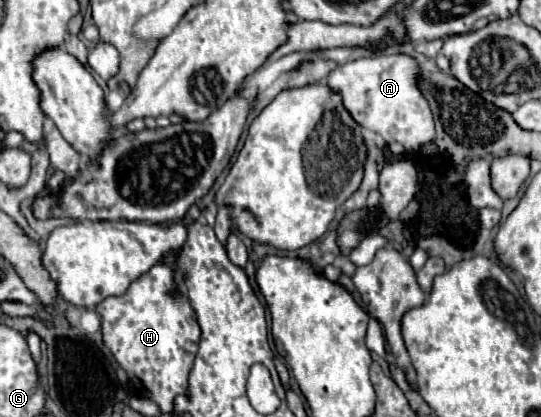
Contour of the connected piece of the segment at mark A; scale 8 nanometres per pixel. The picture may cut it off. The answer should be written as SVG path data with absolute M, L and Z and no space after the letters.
M376 54L338 66L328 74L328 86L342 94L346 110L360 126L380 134L386 144L400 142L406 152L416 152L436 136L430 104L418 88L418 72L420 64L414 56Z

